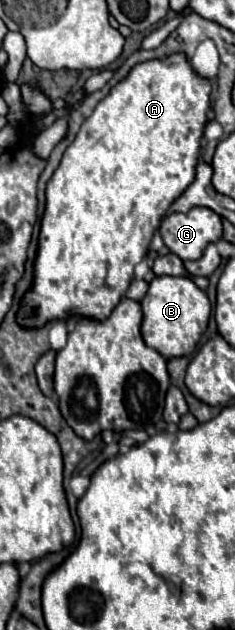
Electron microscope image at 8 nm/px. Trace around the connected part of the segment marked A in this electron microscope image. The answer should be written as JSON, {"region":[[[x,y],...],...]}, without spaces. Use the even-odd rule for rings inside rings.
{"region":[[[171,53],[165,59],[149,59],[135,65],[131,73],[99,101],[91,117],[81,125],[75,141],[65,149],[61,165],[47,183],[47,205],[35,259],[35,283],[17,313],[17,321],[23,327],[41,327],[49,319],[65,319],[69,315],[109,317],[127,293],[133,267],[145,257],[161,217],[195,179],[213,87],[215,83],[211,79],[195,73],[185,53]]]}

